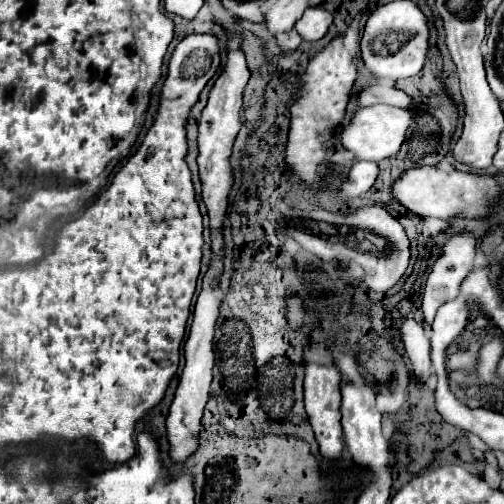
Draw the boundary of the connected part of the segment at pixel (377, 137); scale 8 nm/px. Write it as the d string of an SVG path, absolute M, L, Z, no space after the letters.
M371 105L371 107L357 109L353 113L351 121L347 125L341 125L339 139L341 139L341 145L347 151L351 151L357 159L381 161L399 151L399 147L405 141L405 133L407 133L407 127L411 125L411 121L413 121L413 117L411 117L411 111L407 111L407 109L399 109L399 107L391 107L391 105Z

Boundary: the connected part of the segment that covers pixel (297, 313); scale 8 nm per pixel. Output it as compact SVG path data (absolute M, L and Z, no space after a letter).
M291 295L291 297L287 297L287 303L285 303L285 319L287 319L287 325L289 325L289 329L293 331L299 331L303 325L305 325L305 315L307 315L307 311L305 311L305 303L303 303L303 299L299 297L299 295Z

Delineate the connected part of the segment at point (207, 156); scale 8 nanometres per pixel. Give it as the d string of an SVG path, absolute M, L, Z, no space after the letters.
M231 31L227 37L227 63L223 67L223 73L217 77L211 93L209 93L209 101L207 107L203 109L201 121L199 121L199 171L201 171L201 181L203 181L203 201L207 205L207 213L209 213L209 221L211 221L211 229L213 229L213 259L211 259L211 267L209 267L209 277L217 277L223 269L221 257L223 257L223 237L219 233L221 223L223 223L223 215L227 209L227 195L233 183L233 173L231 173L231 165L229 165L229 155L231 155L231 147L235 141L235 135L239 133L239 109L241 109L241 95L243 89L249 81L249 67L245 63L245 53L241 49L241 39L243 35L239 31Z

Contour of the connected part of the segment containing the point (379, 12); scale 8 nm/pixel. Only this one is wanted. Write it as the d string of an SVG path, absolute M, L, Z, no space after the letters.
M393 1L377 7L365 25L361 39L361 59L373 77L403 79L413 77L423 69L427 57L429 27L425 15L413 1Z

